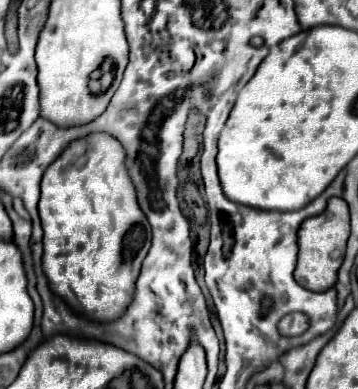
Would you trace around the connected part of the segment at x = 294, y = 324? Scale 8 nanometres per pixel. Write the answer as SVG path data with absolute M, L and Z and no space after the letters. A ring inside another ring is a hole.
M289 314L279 322L279 334L281 336L299 336L309 328L309 320L305 314Z

